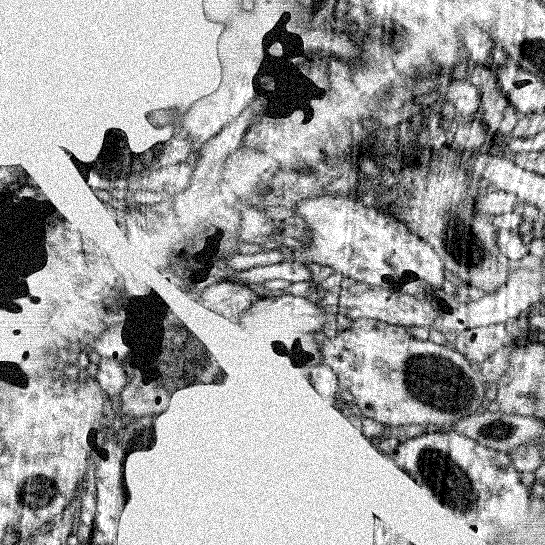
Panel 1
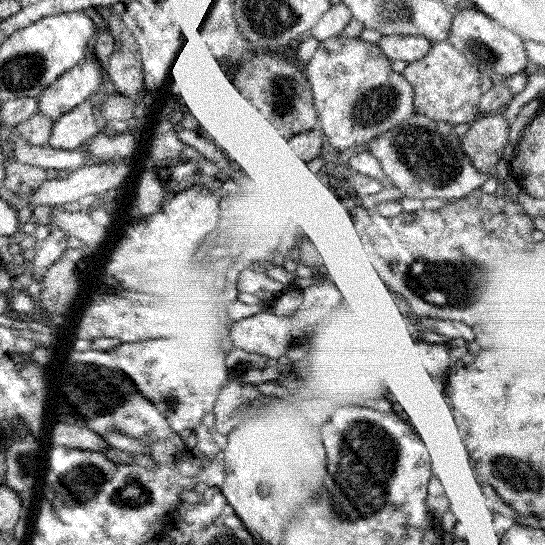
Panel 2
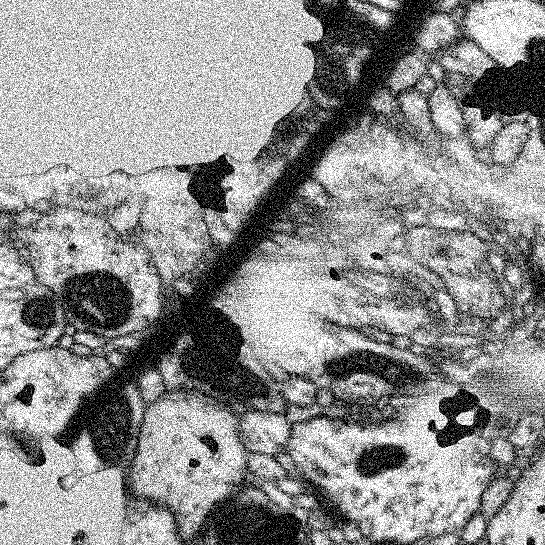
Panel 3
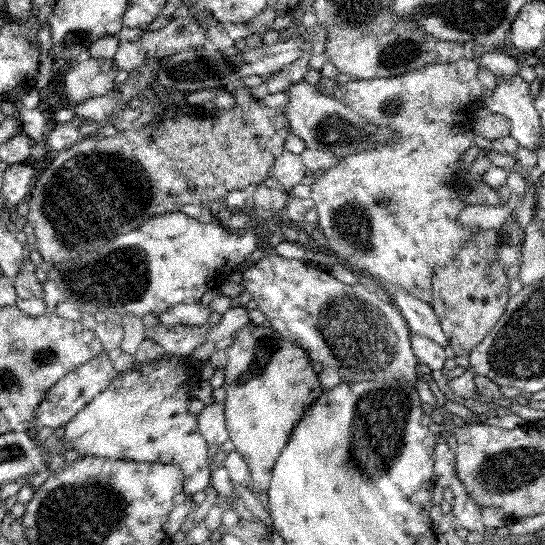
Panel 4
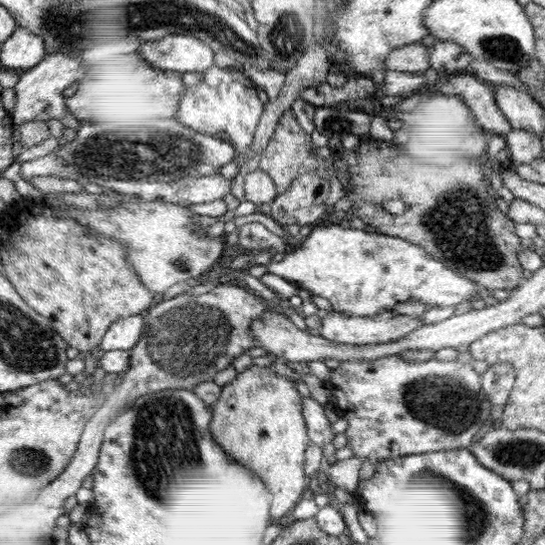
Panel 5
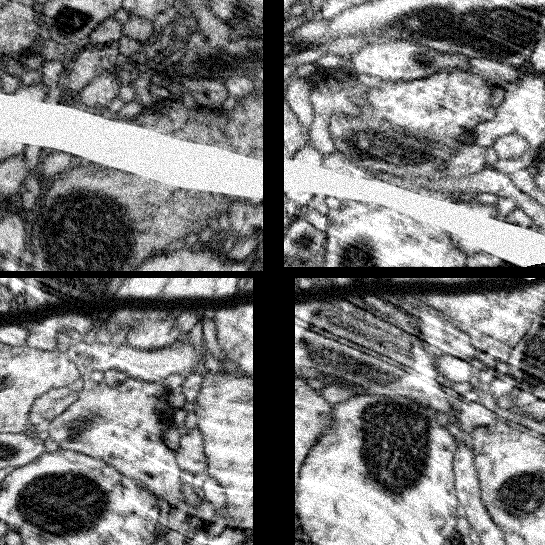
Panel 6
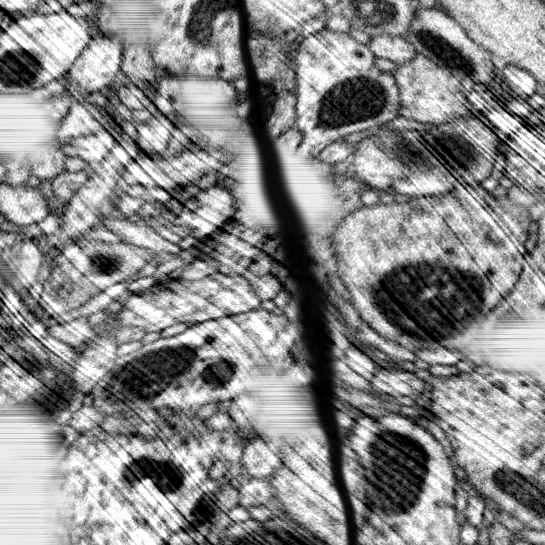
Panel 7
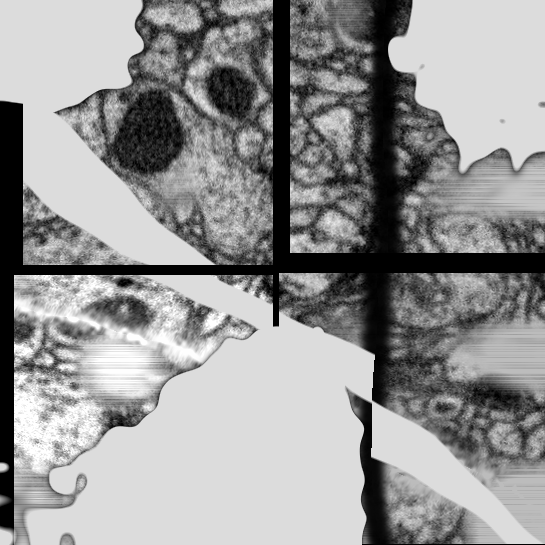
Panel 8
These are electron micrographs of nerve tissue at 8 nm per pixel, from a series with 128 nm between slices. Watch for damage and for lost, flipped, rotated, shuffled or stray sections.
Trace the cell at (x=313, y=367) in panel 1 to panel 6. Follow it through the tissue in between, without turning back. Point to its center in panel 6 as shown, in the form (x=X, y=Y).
(x=191, y=457)

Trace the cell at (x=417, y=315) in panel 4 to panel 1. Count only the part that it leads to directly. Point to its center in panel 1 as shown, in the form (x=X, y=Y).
(x=116, y=343)

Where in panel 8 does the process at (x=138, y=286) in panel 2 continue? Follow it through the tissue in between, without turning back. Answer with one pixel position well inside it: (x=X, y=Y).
(x=337, y=125)

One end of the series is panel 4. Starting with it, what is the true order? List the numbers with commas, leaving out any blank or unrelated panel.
4, 6, 5, 1, 2, 7, 3, 8

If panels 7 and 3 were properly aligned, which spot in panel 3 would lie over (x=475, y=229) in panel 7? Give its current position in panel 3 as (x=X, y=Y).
(x=72, y=244)

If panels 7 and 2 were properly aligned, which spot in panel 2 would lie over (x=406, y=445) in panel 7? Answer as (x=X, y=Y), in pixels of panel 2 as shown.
(x=383, y=442)

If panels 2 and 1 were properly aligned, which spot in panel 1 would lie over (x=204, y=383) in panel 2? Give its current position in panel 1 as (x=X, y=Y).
(x=337, y=355)

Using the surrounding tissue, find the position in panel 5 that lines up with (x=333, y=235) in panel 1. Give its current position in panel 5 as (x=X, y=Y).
(x=318, y=254)

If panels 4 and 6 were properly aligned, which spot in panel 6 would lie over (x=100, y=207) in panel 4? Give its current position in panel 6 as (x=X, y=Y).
(x=94, y=257)

